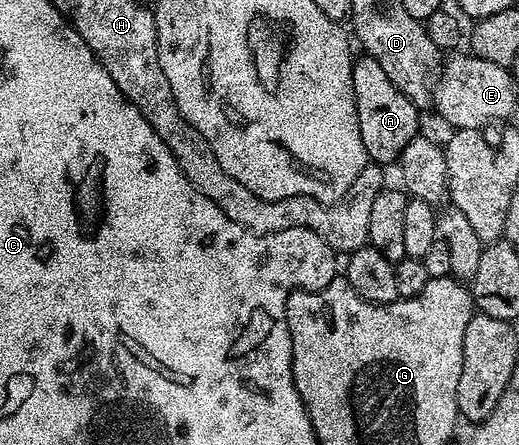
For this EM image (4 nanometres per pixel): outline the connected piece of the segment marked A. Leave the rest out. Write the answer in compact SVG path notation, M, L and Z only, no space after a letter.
M360 55L352 62L352 78L354 79L354 99L358 107L358 127L362 131L362 143L368 152L369 162L381 167L388 167L388 164L399 162L401 151L411 143L421 132L420 117L421 110L416 104L382 71L378 59L367 55Z

